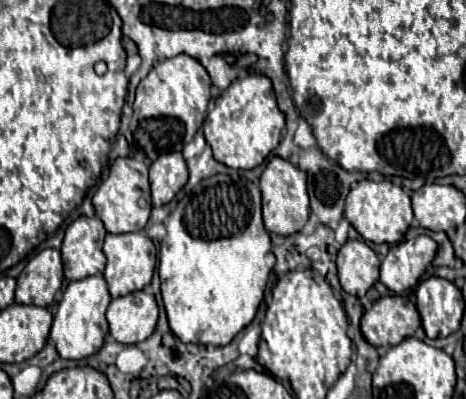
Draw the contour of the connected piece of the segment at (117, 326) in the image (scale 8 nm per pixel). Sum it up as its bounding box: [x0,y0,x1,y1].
[107,291,157,345]

